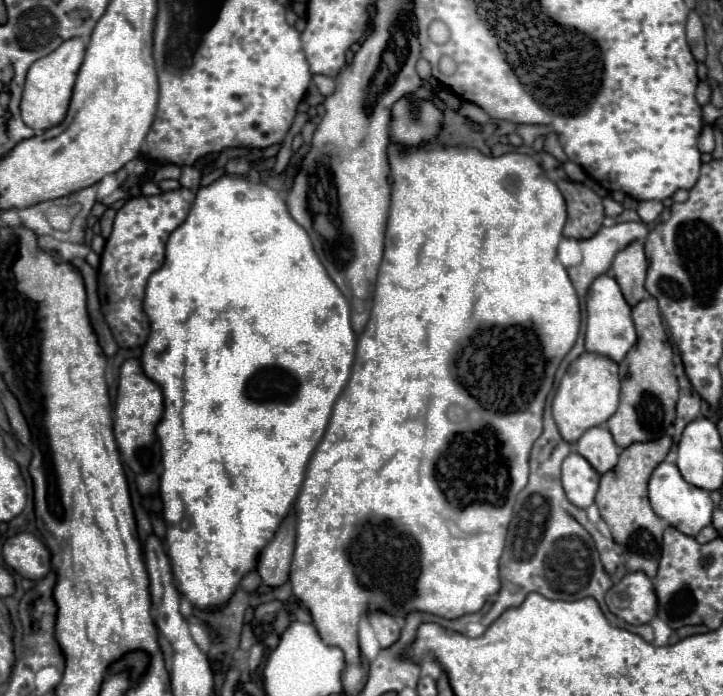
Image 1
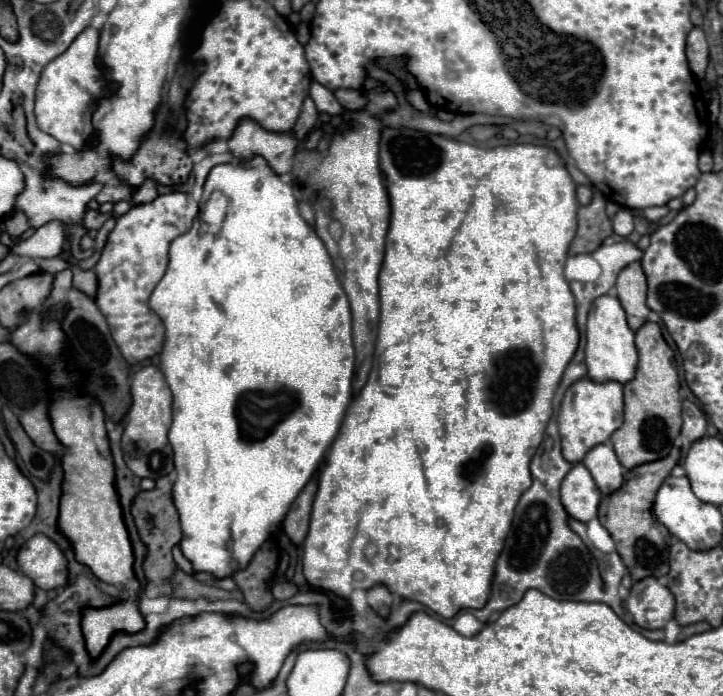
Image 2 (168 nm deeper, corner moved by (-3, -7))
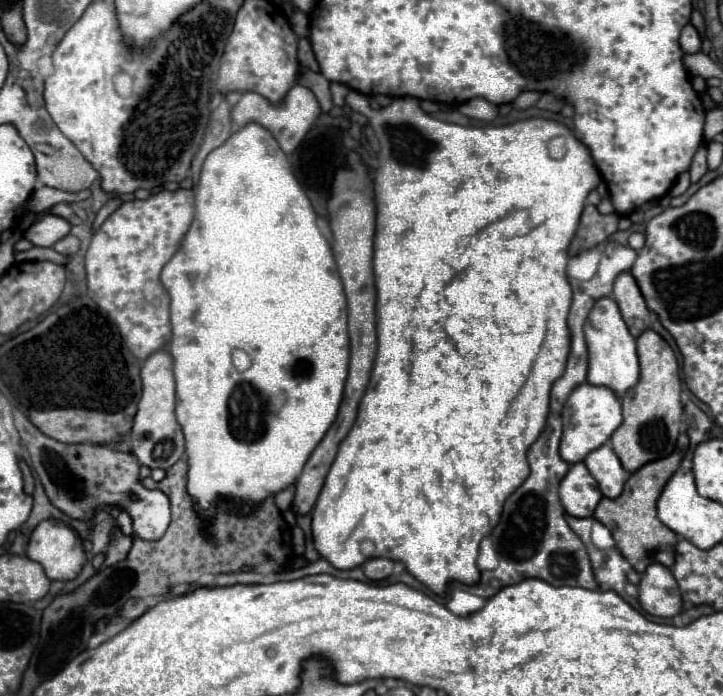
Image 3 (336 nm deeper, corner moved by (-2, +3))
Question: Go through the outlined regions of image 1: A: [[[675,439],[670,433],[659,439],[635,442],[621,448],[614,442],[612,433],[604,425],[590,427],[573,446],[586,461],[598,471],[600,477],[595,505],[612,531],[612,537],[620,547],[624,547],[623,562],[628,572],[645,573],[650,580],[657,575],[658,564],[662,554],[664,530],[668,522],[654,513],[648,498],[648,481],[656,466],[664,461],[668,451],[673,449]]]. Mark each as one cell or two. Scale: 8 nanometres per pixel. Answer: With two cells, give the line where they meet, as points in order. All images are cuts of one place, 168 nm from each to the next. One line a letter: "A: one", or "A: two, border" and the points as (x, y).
A: two, border (621, 448), (616, 464), (601, 475)

